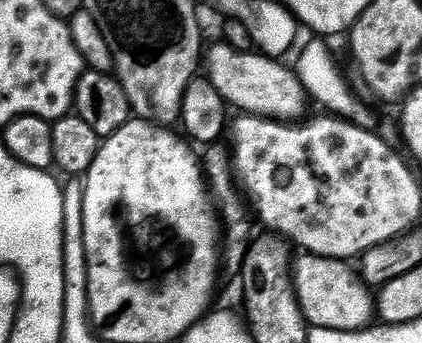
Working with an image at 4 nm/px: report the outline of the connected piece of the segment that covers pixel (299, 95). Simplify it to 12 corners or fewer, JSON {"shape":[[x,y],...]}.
{"shape":[[225,42],[208,78],[231,109],[295,121],[308,105],[293,67]]}

